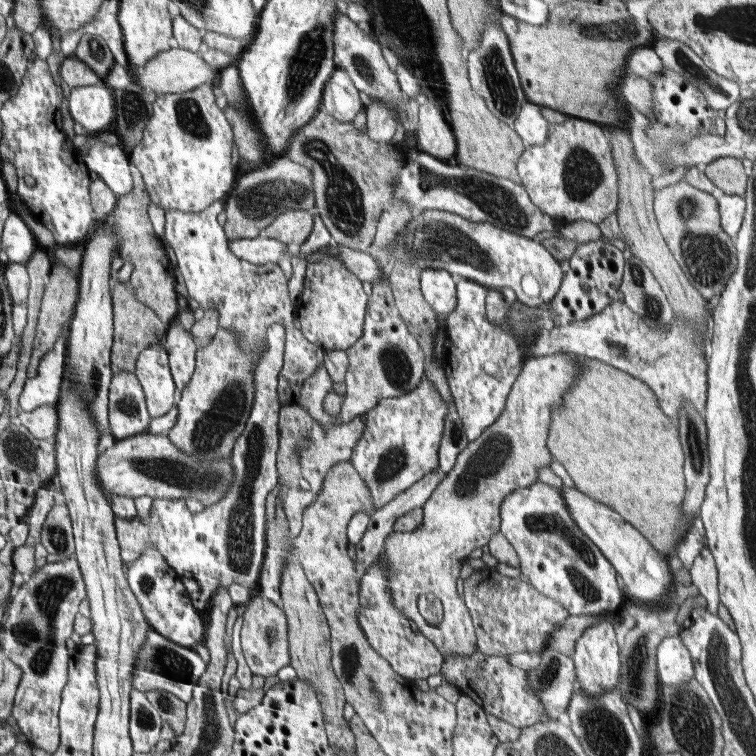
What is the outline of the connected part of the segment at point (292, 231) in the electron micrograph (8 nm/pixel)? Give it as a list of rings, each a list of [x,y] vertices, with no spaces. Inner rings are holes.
[[[289,210],[278,215],[264,230],[266,237],[276,239],[288,245],[302,244],[314,226],[314,211]]]

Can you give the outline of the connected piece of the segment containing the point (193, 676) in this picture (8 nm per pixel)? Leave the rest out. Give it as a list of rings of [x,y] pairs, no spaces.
[[[154,630],[148,631],[146,643],[142,643],[140,651],[136,652],[136,663],[132,671],[133,690],[144,693],[150,690],[164,690],[187,703],[192,700],[192,692],[206,666],[202,657],[192,648],[180,646]]]

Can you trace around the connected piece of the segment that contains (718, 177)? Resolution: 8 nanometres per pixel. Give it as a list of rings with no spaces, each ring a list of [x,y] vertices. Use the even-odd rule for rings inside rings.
[[[722,157],[706,165],[705,174],[715,184],[717,191],[726,195],[744,196],[747,189],[748,176],[738,157]]]

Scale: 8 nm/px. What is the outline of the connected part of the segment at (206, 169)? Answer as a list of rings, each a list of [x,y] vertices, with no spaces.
[[[212,84],[198,86],[180,94],[158,93],[153,103],[153,113],[146,123],[142,140],[129,154],[131,164],[142,174],[146,190],[156,206],[180,212],[202,212],[216,200],[222,200],[236,182],[234,164],[234,138],[232,126],[214,102]]]

